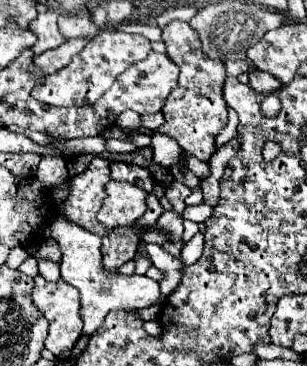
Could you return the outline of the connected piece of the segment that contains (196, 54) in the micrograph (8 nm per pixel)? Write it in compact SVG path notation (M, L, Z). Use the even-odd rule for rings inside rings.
M170 22L162 28L162 42L166 44L166 54L170 60L180 66L180 86L168 96L162 106L164 124L158 128L160 134L168 134L174 138L184 154L192 154L198 160L206 162L214 152L214 140L218 132L228 122L228 108L222 100L222 80L226 78L226 70L222 60L208 58L200 48L200 38L196 30L188 22Z

